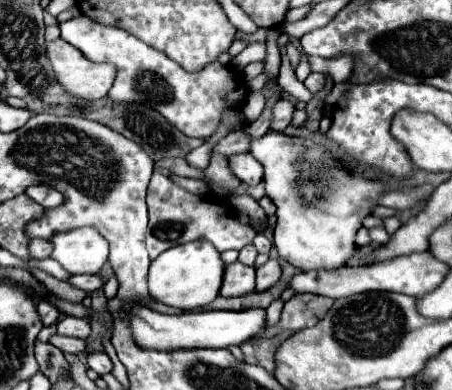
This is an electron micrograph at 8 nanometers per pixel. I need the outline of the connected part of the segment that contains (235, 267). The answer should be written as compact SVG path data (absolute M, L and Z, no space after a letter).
M239 261L225 267L223 283L221 283L221 295L223 297L239 297L247 295L255 289L255 269L247 267Z

